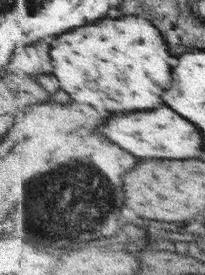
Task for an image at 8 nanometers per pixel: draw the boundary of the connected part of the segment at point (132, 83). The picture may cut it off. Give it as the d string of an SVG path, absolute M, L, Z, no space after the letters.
M126 16L126 18L118 18L118 20L104 18L104 20L98 20L94 24L76 28L72 32L66 32L66 34L62 34L62 36L58 36L54 40L50 54L52 54L52 60L54 60L54 72L52 74L60 80L62 90L66 90L80 104L92 104L94 108L104 108L104 110L110 110L110 112L134 112L134 110L152 110L152 108L158 108L158 106L162 106L162 94L164 94L164 90L168 90L170 84L172 84L172 64L170 64L172 54L168 52L168 44L162 38L160 30L150 20L140 18L140 16Z

